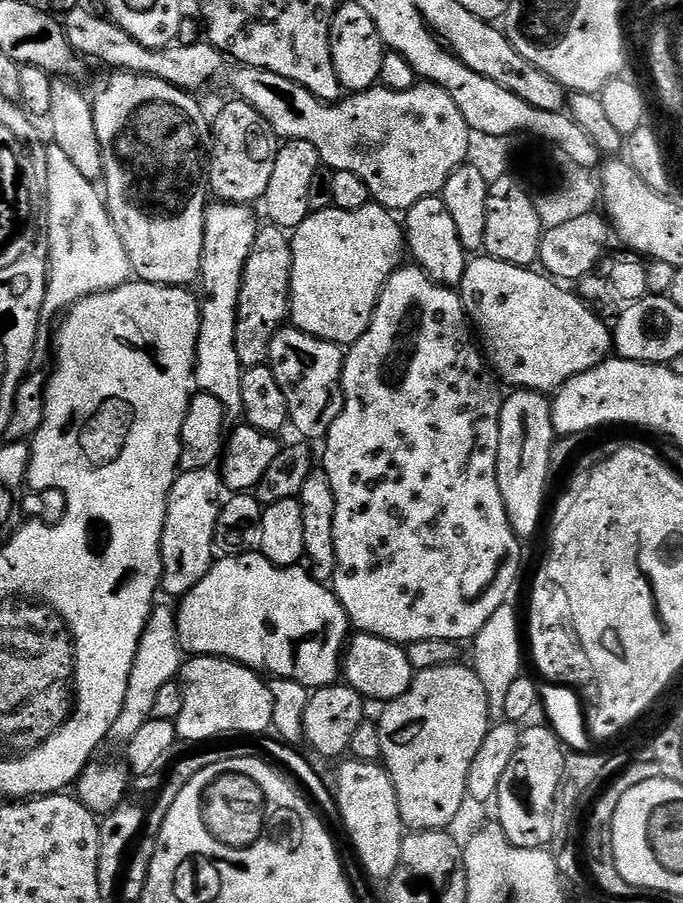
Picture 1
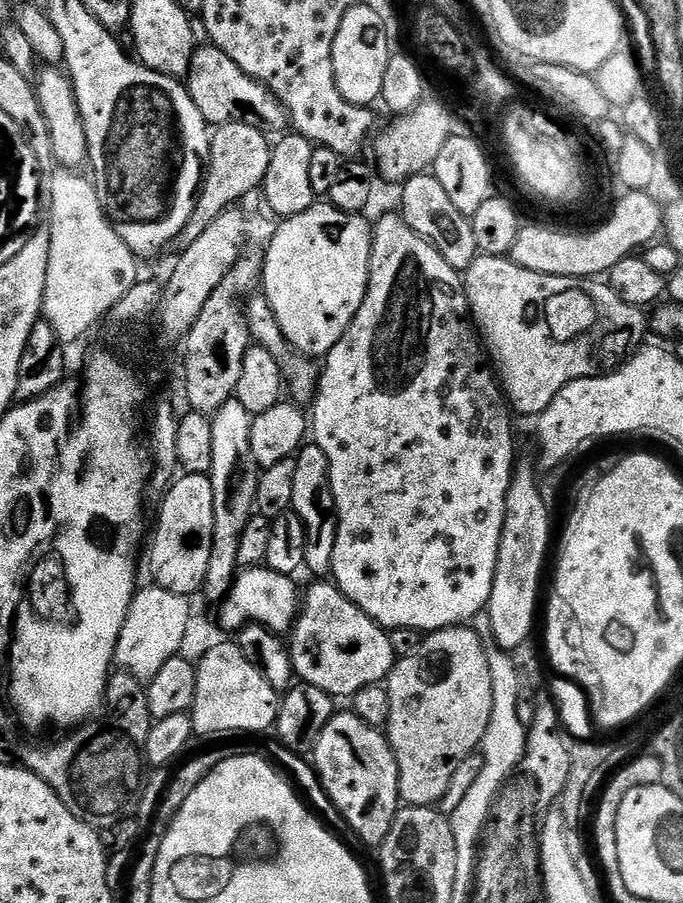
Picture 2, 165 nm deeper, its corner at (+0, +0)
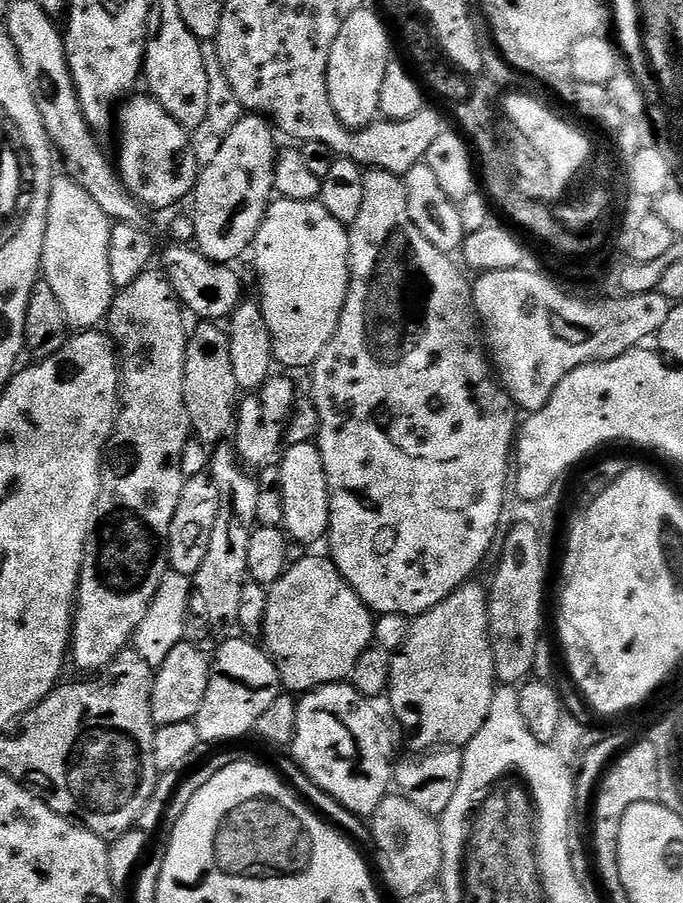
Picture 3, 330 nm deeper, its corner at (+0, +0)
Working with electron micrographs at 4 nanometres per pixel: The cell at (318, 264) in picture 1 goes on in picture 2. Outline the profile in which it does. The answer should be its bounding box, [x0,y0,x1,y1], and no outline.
[262,202,373,358]

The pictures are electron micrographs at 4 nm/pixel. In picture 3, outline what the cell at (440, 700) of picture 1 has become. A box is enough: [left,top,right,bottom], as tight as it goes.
[386,582,498,754]

